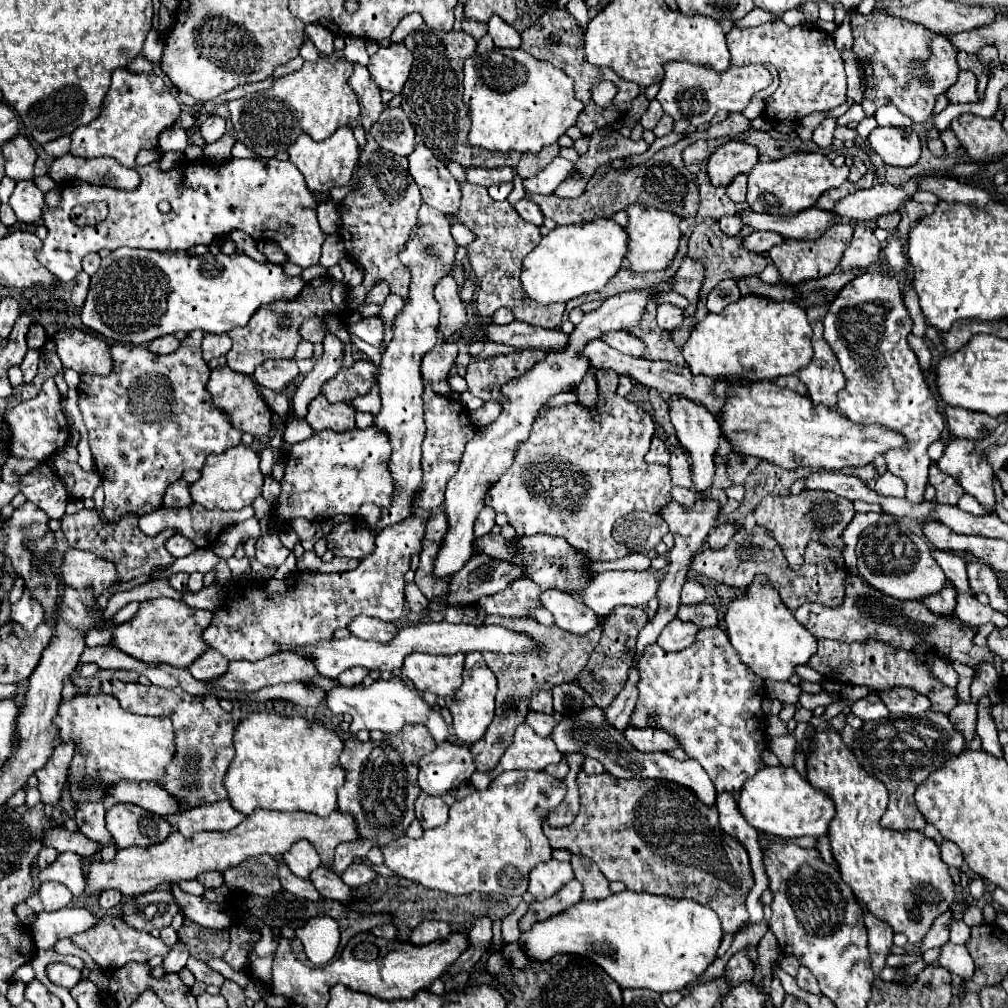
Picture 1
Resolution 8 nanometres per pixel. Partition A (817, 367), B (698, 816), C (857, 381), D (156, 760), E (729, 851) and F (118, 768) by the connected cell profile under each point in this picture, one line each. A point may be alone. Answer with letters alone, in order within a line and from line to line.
A
B E
C
D F

